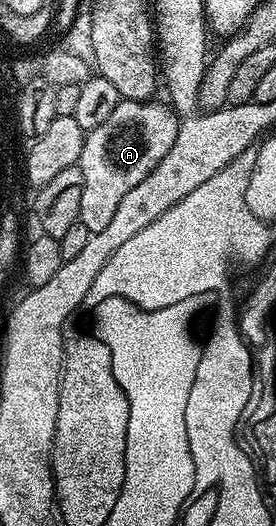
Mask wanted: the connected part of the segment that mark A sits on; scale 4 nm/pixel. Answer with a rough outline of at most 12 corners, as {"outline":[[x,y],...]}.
{"outline":[[124,99],[86,132],[79,222],[105,229],[173,149],[166,102]]}

